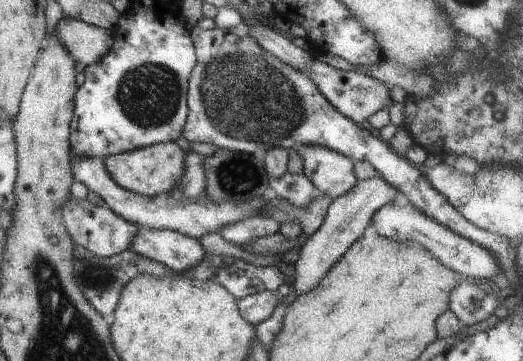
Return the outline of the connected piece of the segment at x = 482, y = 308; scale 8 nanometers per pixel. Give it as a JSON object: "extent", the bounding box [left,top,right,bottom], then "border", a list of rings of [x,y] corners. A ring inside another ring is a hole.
{"extent":[449,279,501,328],"border":[[[463,279],[449,293],[449,307],[462,328],[487,318],[501,303],[491,293],[484,293],[476,281]]]}

